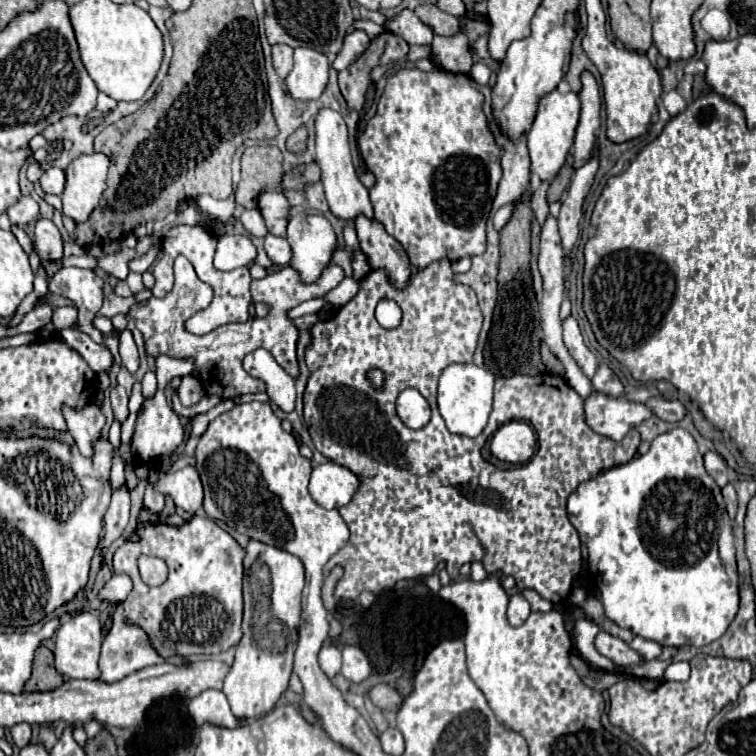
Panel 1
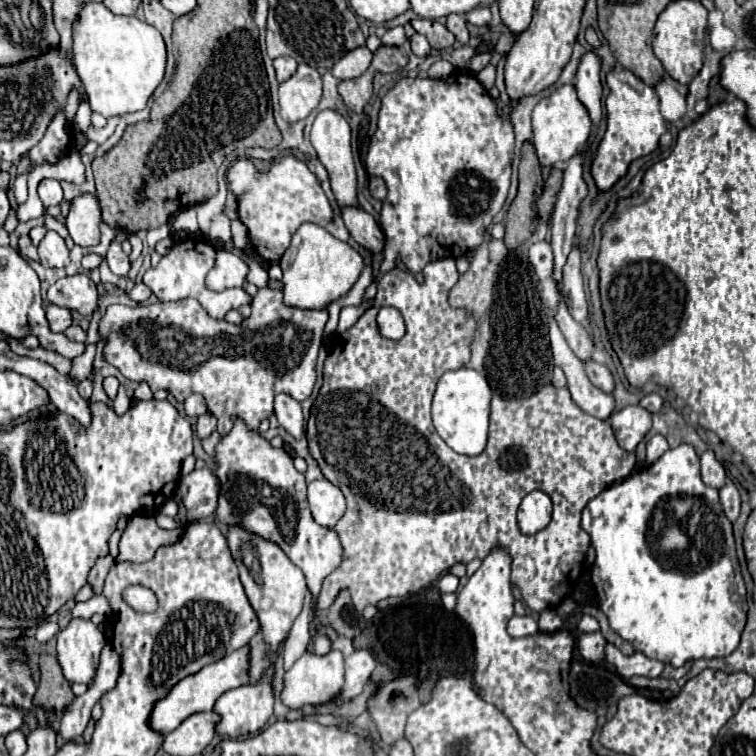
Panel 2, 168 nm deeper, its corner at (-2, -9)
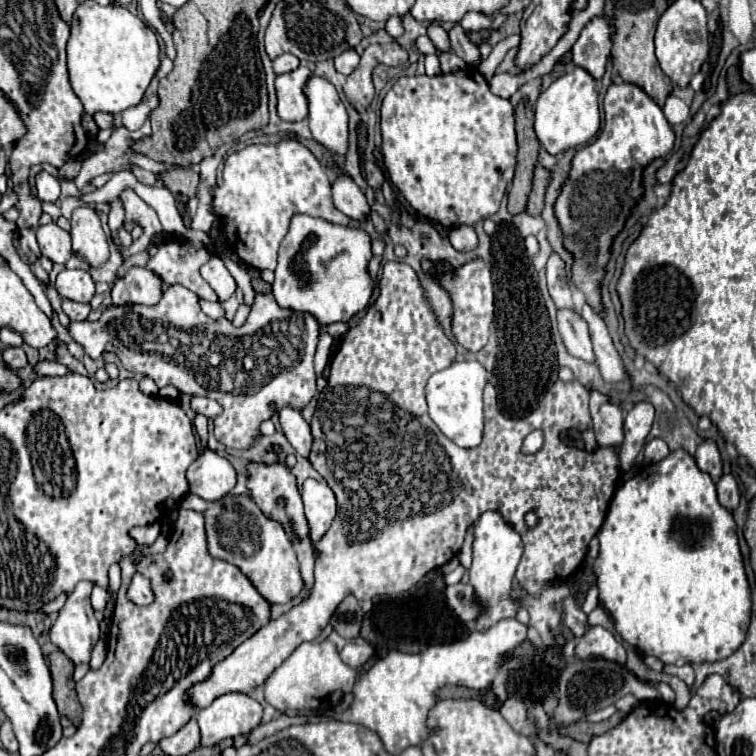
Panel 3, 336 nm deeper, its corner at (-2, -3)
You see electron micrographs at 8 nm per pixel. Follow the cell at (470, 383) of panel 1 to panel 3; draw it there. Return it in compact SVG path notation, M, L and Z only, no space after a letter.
M460 361L450 367L434 373L428 379L426 401L430 419L438 425L438 429L458 447L478 447L482 441L484 429L484 403L482 391L488 383L486 369L478 361Z

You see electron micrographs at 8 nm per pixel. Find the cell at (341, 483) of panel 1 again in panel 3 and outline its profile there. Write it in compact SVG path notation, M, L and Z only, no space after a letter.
M306 479L302 485L304 513L310 523L310 539L316 543L336 519L336 497L326 481Z

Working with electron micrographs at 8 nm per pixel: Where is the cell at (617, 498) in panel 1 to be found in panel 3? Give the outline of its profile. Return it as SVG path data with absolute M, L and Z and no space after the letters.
M684 449L672 451L646 473L646 477L630 477L616 489L598 531L600 553L593 572L600 603L606 601L616 633L642 655L654 655L672 665L726 659L742 645L750 623L750 587L732 513L718 503L710 475L700 471Z

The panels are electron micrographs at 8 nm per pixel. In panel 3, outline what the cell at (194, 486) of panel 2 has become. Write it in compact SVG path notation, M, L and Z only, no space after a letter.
M206 449L186 471L190 493L204 501L218 501L236 485L236 471L226 457Z

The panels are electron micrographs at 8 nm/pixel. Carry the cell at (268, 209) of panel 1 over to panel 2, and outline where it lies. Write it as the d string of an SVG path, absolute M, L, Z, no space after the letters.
M284 155L266 173L256 171L252 159L236 159L228 169L228 189L238 199L238 217L248 229L248 243L270 263L280 261L292 235L306 221L324 227L332 235L350 235L342 217L332 211L316 175L294 155Z

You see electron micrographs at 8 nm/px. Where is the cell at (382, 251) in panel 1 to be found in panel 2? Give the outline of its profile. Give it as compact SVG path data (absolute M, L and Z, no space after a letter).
M360 205L342 207L342 219L350 235L358 245L364 245L368 251L378 253L384 249L384 235L370 213L366 213Z

